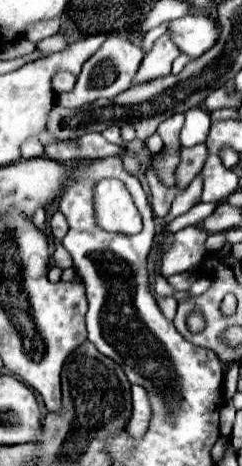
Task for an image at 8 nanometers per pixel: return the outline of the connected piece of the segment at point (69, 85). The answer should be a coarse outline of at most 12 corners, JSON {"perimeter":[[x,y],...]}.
{"perimeter":[[71,73],[56,74],[52,85],[56,92],[73,89],[77,77]]}

